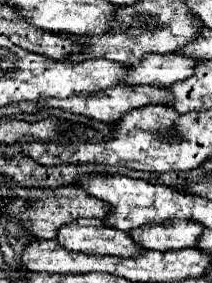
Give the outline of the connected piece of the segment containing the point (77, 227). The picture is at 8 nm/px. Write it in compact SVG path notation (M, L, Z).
M80 218L74 224L62 226L56 240L66 250L84 254L112 254L134 258L140 256L140 252L146 252L144 248L138 248L134 240L130 240L128 232L114 230L94 218Z

